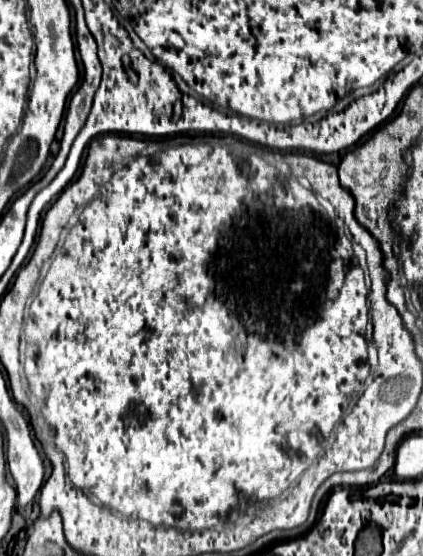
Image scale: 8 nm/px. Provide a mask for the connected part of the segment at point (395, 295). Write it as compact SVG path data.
M390 275L390 293L388 293L388 301L398 309L398 313L402 313L402 309L406 309L404 305L404 293L398 285L398 277Z

